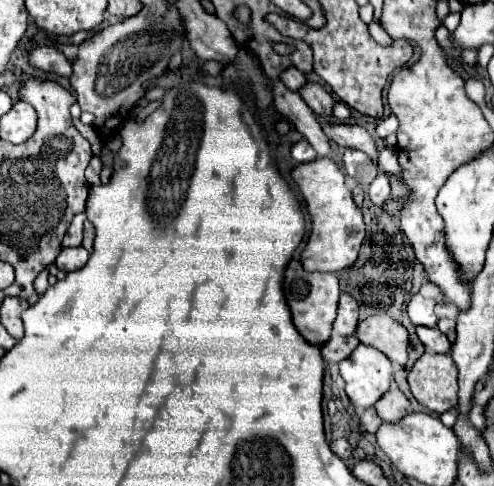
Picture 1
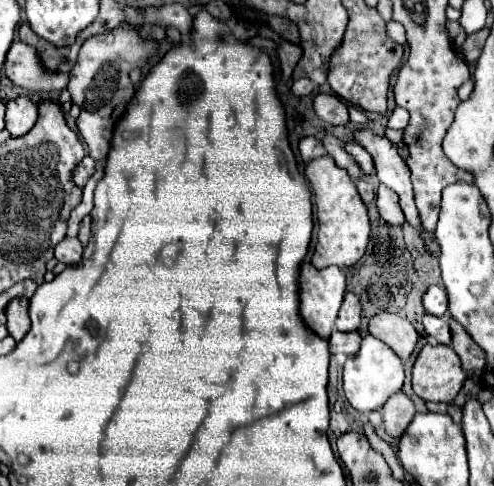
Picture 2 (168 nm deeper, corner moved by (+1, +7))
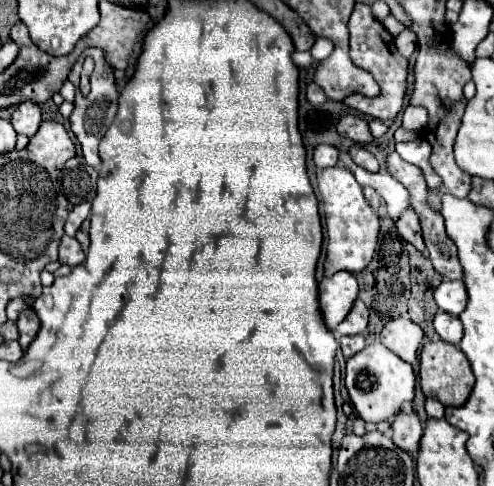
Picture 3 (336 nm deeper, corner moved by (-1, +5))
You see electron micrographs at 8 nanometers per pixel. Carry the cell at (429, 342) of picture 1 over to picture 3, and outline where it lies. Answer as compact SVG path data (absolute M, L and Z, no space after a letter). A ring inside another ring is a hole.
M437 311L435 319L433 319L433 325L435 325L437 335L443 341L447 341L451 345L459 345L461 337L463 337L463 325L461 325L459 317L453 317L453 315L445 313L445 311Z

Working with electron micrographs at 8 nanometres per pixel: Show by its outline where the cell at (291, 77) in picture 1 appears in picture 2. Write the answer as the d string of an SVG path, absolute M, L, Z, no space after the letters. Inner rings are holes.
M297 79L291 89L293 89L293 93L297 97L307 97L307 95L311 95L315 91L315 85L311 81L307 81L307 79Z

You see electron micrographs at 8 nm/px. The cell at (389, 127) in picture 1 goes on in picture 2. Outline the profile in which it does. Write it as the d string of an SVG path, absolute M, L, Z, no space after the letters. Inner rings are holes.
M395 107L389 117L389 127L391 129L405 129L407 123L409 123L409 111L403 107Z

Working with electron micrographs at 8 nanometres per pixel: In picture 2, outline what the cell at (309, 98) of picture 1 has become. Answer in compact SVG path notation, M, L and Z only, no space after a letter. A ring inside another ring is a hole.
M327 93L315 95L313 107L315 107L315 113L329 125L347 125L349 123L347 103L335 95L327 95Z

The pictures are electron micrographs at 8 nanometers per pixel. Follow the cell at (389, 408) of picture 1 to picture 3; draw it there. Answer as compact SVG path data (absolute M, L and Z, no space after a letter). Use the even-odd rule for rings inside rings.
M407 409L407 411L401 411L401 415L395 415L391 421L391 431L393 431L391 439L397 447L401 447L403 451L409 451L409 453L417 451L423 427L421 427L421 421L415 411Z

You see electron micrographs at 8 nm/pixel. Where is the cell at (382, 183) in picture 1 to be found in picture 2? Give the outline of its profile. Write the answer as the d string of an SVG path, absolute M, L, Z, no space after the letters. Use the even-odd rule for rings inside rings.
M379 185L377 191L377 207L381 217L389 223L389 225L403 225L405 223L405 215L399 207L399 197L395 191L387 189L385 185Z

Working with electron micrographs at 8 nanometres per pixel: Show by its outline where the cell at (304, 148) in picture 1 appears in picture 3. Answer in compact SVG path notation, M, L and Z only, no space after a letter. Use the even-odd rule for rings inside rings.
M321 143L321 145L317 145L315 151L313 151L313 161L315 161L317 169L325 169L325 167L331 167L331 165L337 163L337 155L339 155L337 147Z

